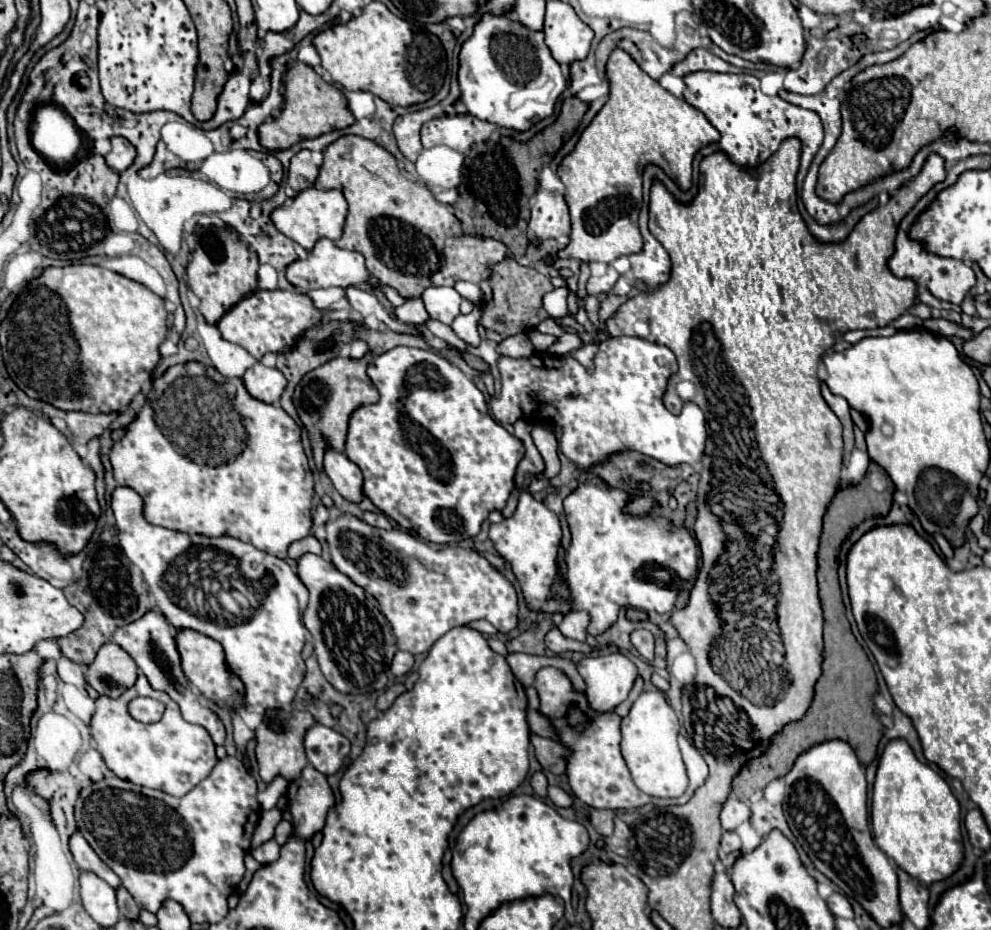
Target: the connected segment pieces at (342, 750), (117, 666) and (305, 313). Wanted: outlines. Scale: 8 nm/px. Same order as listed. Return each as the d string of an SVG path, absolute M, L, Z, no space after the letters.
M313 724L305 734L307 760L313 768L317 768L317 772L325 776L335 774L343 766L349 748L351 744L345 736L323 724Z
M103 644L87 670L87 682L103 696L117 698L137 680L133 658L117 644Z
M257 290L251 296L243 298L233 306L217 324L223 338L245 348L253 358L261 360L267 352L285 354L289 352L303 332L313 328L319 320L327 316L327 310L321 310L313 304L307 294L295 294L287 290Z

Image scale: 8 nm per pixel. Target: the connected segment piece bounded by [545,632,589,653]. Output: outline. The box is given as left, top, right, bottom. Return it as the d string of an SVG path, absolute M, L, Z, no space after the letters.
M559 632L559 636L547 636L547 638L545 638L545 644L547 644L549 649L554 653L562 653L566 651L589 652L589 646L587 646L586 642L569 640L569 638L565 638L561 632Z

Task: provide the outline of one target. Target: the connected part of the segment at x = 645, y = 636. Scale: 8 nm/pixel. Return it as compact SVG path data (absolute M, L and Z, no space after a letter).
M639 628L639 630L635 630L633 634L631 634L631 640L633 640L633 646L639 650L639 654L645 658L645 660L651 660L653 656L655 656L654 648L653 648L653 634L649 632L649 630L643 630L643 628Z

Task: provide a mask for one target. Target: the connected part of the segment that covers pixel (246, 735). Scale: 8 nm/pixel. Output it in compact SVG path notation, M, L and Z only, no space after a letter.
M231 712L231 718L233 718L233 736L235 736L235 742L237 742L237 748L239 748L241 754L247 758L247 752L245 752L247 748L245 748L245 744L255 738L255 733L245 726L245 722L241 720L241 714Z

